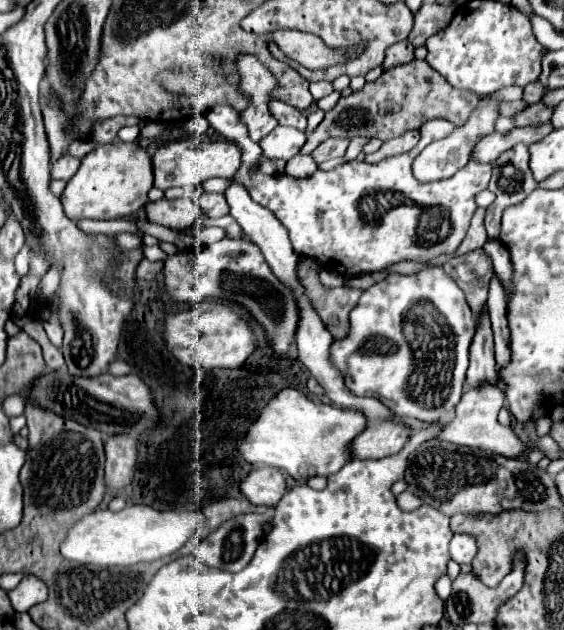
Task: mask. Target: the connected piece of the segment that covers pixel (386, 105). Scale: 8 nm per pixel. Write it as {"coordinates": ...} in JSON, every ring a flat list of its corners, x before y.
{"coordinates":[[412,60,408,64,384,70,384,74,378,80,366,82,362,90,352,92,348,98,340,98,338,104,326,112,318,130,314,130,308,136,300,152,310,154,328,136,334,138,370,136,390,140,394,136,404,134,406,130,420,128,424,122,434,118,442,118,456,126,464,126,472,110,478,106,478,100,480,98,470,90,452,88,438,72,434,72,426,64,426,60]]}

